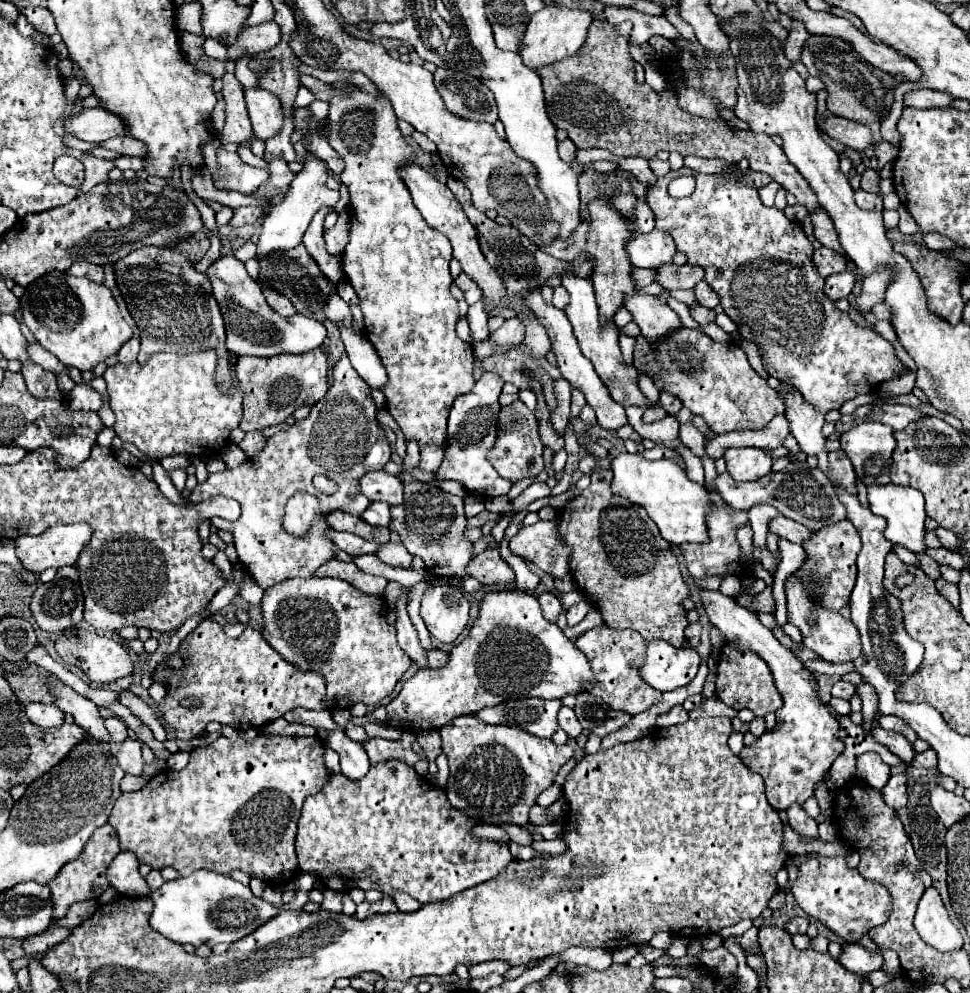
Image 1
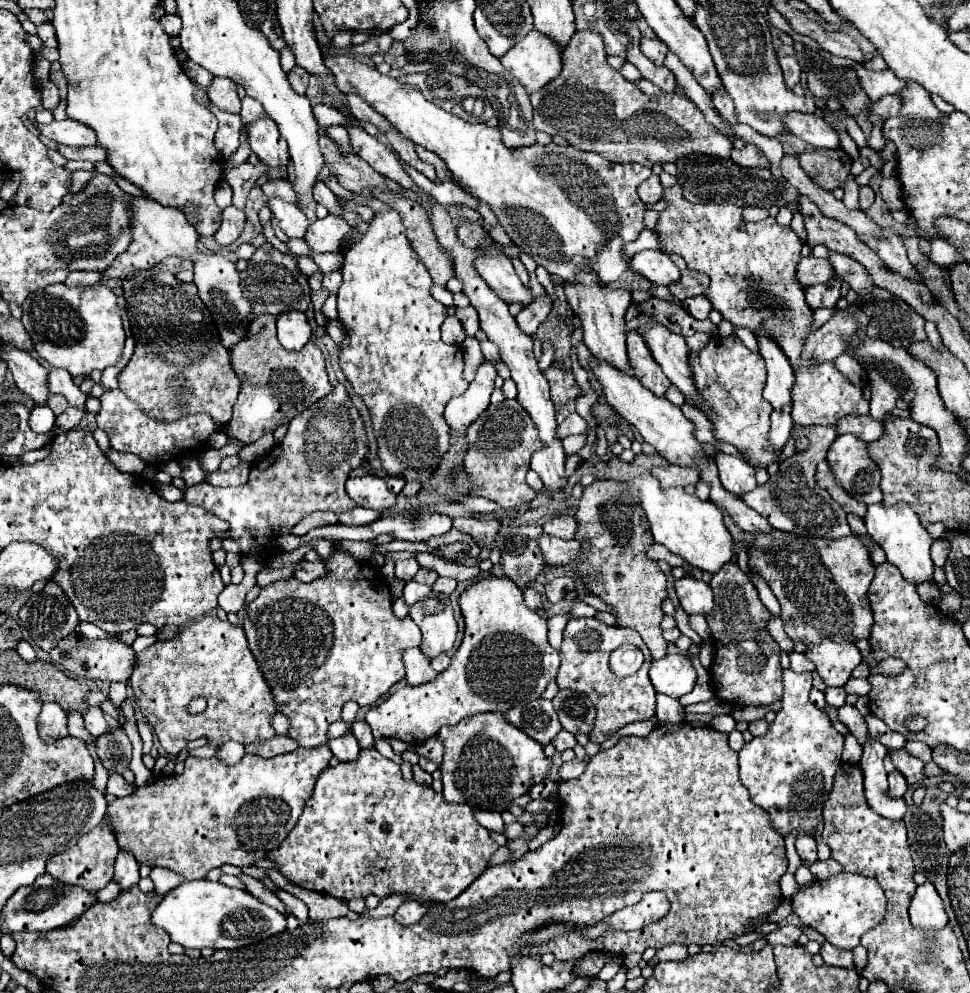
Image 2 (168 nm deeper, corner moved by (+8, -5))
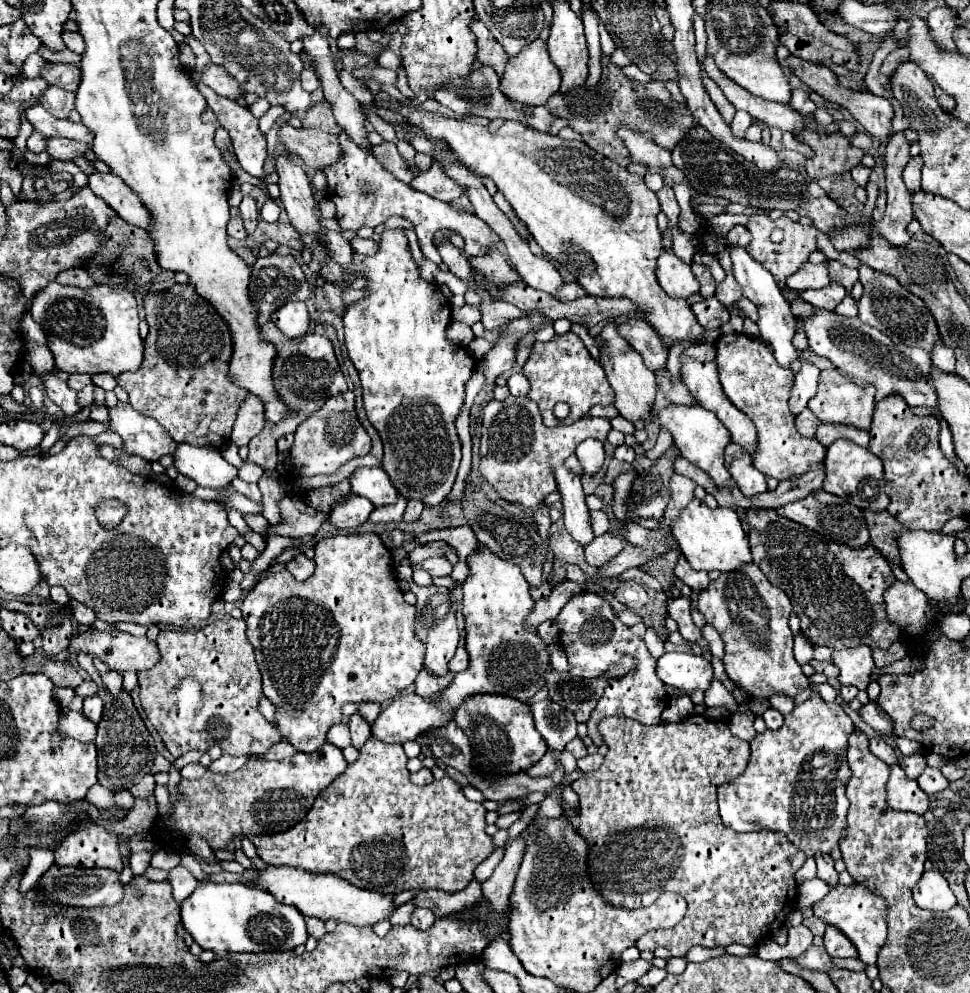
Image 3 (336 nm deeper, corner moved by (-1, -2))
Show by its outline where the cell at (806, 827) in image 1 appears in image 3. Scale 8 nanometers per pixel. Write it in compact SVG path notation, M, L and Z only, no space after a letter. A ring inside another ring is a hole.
M816 852L814 860L818 864L818 878L822 878L824 882L828 882L830 886L836 886L838 884L838 872L834 870L832 856L830 854L822 854L822 852Z

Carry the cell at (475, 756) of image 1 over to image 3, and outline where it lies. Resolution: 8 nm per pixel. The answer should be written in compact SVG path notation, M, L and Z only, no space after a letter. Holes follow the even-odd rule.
M476 696L468 698L464 706L454 714L454 722L472 744L474 770L480 776L502 778L518 772L526 772L548 750L544 738L536 732L530 706L516 702L514 698L500 696Z

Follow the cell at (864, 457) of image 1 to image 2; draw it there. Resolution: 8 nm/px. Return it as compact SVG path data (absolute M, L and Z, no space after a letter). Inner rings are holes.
M839 435L827 451L827 463L841 487L857 501L881 503L881 471L867 455L867 443L855 435Z

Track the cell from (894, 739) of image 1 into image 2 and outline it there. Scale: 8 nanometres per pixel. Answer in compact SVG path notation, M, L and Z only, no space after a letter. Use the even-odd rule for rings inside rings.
M897 749L891 753L891 761L893 765L907 777L909 785L917 785L921 781L925 781L925 773L923 773L923 767L925 763L913 755L909 755L907 751L903 749Z

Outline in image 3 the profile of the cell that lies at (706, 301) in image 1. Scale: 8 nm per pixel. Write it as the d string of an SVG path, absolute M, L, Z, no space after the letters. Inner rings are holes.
M714 296L712 298L706 298L702 302L692 304L692 310L694 310L696 320L698 320L698 324L702 328L720 328L730 318L728 308L722 306Z

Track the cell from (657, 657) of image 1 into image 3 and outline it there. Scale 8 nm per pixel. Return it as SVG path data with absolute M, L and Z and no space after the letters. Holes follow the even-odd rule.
M672 652L658 658L656 674L664 684L684 692L708 690L712 682L712 664L694 652Z

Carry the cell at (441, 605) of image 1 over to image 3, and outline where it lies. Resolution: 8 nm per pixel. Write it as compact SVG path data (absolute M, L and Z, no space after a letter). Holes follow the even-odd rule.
M412 582L410 590L418 598L418 602L416 602L416 610L418 610L416 634L418 634L418 638L422 638L426 642L424 666L432 674L446 674L448 672L448 662L454 656L454 652L458 648L458 638L460 638L460 632L458 632L458 626L456 626L456 602L452 600L450 590L446 590L446 588L438 588L438 586L420 588Z

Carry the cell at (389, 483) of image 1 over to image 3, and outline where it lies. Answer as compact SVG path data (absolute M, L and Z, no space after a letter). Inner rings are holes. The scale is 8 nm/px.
M358 468L350 476L350 484L354 494L368 498L374 506L394 504L398 498L396 488L382 468Z

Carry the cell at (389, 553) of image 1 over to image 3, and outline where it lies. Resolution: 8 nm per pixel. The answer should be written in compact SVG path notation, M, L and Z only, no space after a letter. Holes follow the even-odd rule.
M428 558L428 560L422 560L422 562L412 562L410 564L412 568L422 568L426 570L432 578L434 576L448 576L452 572L452 564L446 560L446 558Z

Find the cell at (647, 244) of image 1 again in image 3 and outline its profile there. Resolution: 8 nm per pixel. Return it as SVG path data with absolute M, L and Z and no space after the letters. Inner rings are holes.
M670 252L660 254L660 258L656 262L656 276L658 276L660 286L670 296L686 298L686 296L698 292L698 288L700 288L700 284L694 278L690 266L684 264L680 258L676 258Z

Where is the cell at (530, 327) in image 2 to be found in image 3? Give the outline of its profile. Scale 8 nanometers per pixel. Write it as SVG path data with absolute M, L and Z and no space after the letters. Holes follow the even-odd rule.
M564 284L564 286L560 286L558 290L556 290L556 294L554 294L554 298L556 300L560 300L560 302L570 302L570 300L576 300L576 298L580 298L580 296L586 296L586 292L582 290L582 286L580 284Z

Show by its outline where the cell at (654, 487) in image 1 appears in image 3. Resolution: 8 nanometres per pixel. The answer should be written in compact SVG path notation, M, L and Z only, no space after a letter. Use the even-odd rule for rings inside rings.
M692 498L690 504L684 510L680 510L678 518L672 520L670 526L672 526L674 538L680 544L684 558L694 570L730 572L730 570L736 570L740 564L752 560L748 536L744 534L740 526L740 518L732 508L722 508L722 506L708 508L704 500Z

